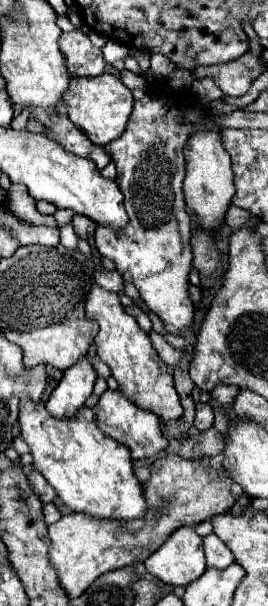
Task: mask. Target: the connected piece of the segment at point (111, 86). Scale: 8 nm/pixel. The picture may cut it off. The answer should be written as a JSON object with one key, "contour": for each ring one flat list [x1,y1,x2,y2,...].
{"contour":[[104,73,100,77,72,77,70,87,64,93,64,105,70,121,92,143,104,147,126,131,126,123,134,107,134,95,118,77,110,73]]}

